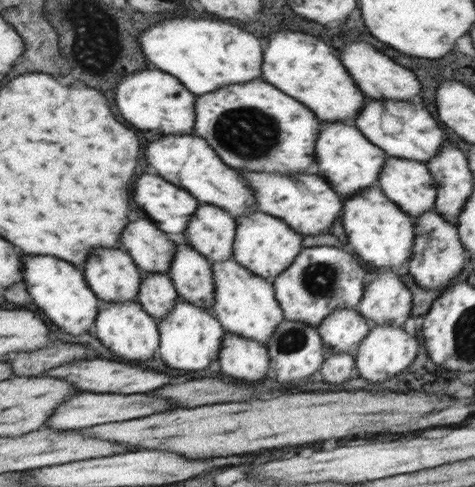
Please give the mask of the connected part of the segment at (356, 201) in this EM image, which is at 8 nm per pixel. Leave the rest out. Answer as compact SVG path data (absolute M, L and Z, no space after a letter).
M379 186L366 188L360 194L345 197L345 200L346 208L343 209L341 219L349 236L348 242L357 256L372 266L390 268L393 271L410 262L416 238L414 218L403 212Z

